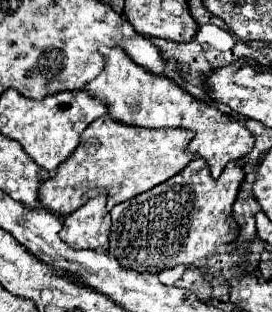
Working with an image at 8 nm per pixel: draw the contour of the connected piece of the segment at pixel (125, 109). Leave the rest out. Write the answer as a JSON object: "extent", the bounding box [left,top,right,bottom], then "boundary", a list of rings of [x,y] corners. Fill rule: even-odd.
{"extent":[86,46,254,178],"boundary":[[[120,46],[110,48],[104,54],[104,70],[86,84],[86,88],[100,100],[108,104],[108,114],[114,120],[120,120],[130,126],[142,126],[142,128],[188,128],[194,130],[196,136],[190,140],[188,150],[196,152],[198,156],[206,158],[210,164],[212,176],[218,178],[224,170],[224,166],[230,160],[242,158],[250,154],[254,148],[254,136],[252,132],[238,122],[236,116],[230,116],[222,110],[218,110],[214,104],[196,100],[186,90],[182,90],[174,80],[152,74],[132,62],[130,56]]]}

